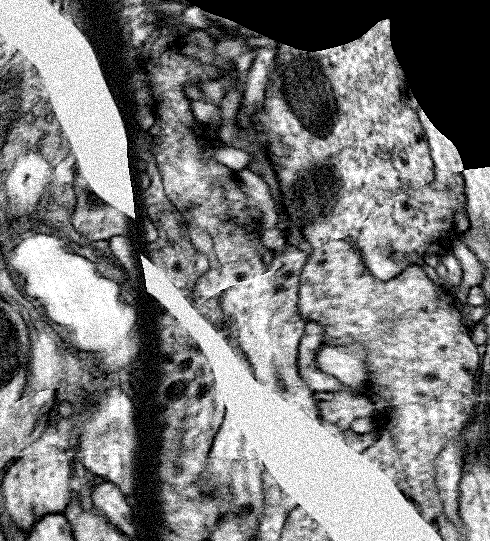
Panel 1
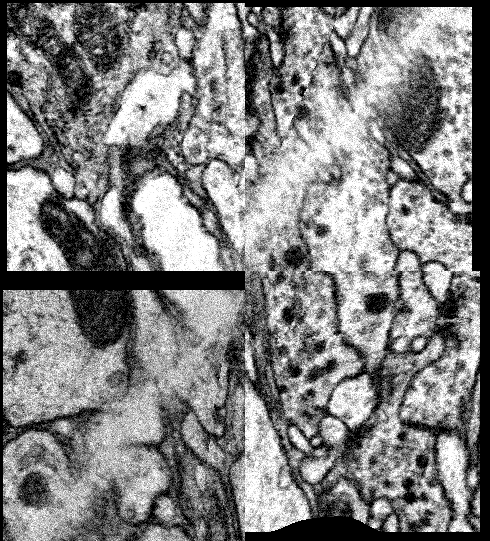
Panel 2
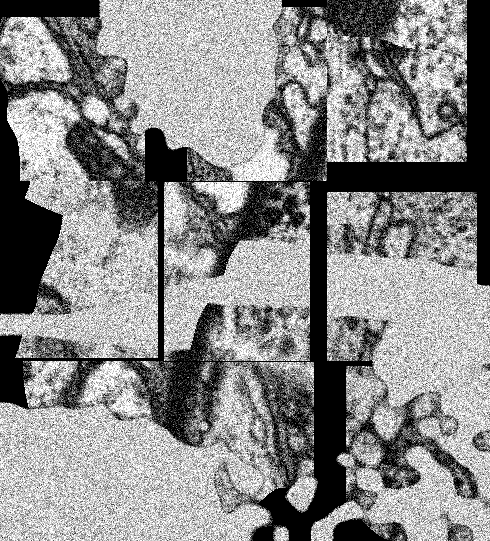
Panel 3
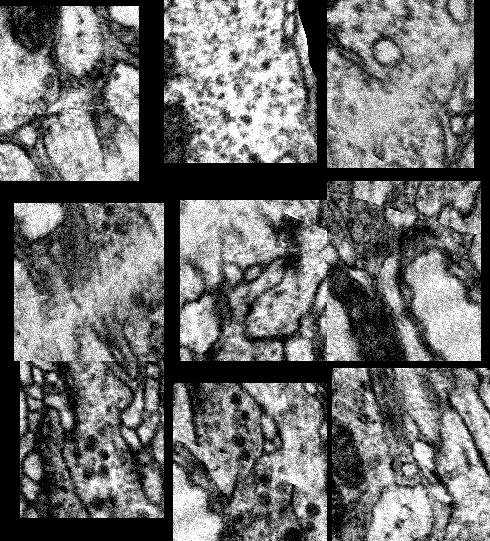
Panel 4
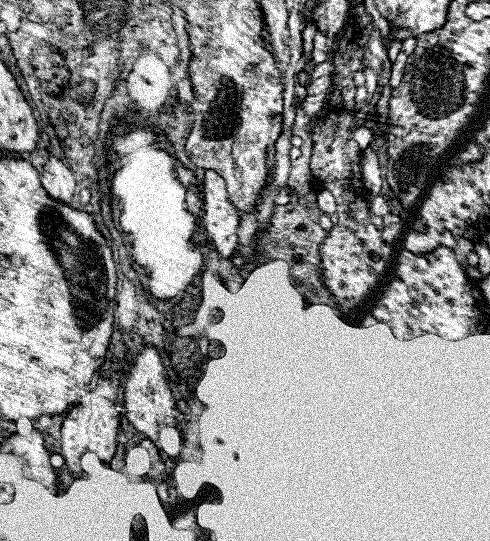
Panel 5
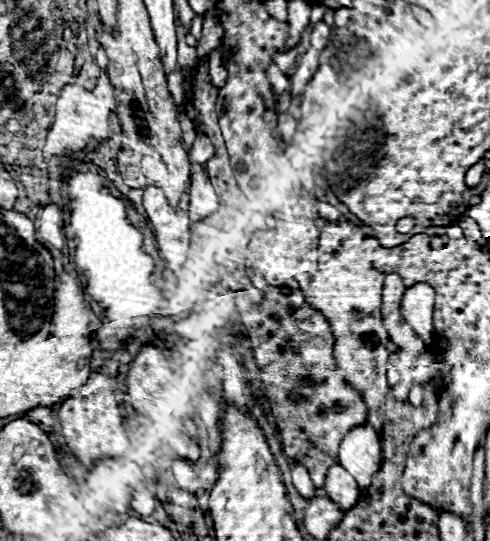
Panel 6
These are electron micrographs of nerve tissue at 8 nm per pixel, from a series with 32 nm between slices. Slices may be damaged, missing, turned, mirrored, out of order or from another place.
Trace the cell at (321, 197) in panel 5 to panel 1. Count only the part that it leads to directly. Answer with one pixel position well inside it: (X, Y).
(201, 239)

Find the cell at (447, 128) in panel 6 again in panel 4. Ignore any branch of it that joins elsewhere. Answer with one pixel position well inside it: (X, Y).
(213, 97)

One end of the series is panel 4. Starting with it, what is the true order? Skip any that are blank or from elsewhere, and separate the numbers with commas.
4, 2, 6, 3, 1, 5

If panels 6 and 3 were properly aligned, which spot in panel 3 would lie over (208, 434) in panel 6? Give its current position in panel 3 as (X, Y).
(205, 387)

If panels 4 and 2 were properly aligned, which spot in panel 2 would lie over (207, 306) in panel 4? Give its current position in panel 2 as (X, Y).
(366, 381)

